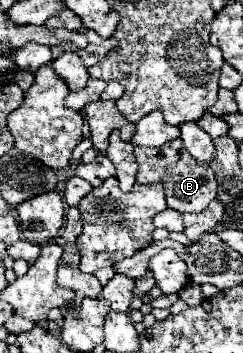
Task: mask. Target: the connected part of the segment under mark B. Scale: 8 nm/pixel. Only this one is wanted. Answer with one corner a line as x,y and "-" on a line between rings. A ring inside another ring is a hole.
171,140
171,144
163,144
159,148
135,146
135,160
139,164
137,182
161,182
165,186
167,206
177,212
201,212
207,208
211,200
217,198
217,180
209,166
201,166
189,150
183,146
183,140

